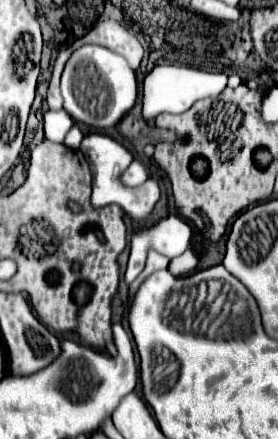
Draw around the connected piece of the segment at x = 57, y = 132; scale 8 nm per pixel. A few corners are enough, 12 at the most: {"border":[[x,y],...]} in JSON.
{"border":[[64,110],[44,114],[44,136],[62,142],[75,121]]}

